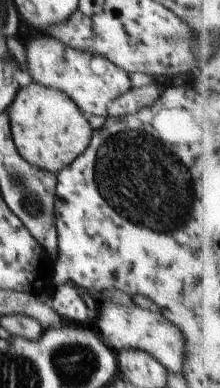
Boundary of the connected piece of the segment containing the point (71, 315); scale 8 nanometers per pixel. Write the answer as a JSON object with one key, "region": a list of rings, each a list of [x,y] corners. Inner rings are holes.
{"region":[[[74,284],[54,286],[51,298],[51,307],[71,324],[85,325],[89,323],[89,310],[76,292]]]}

